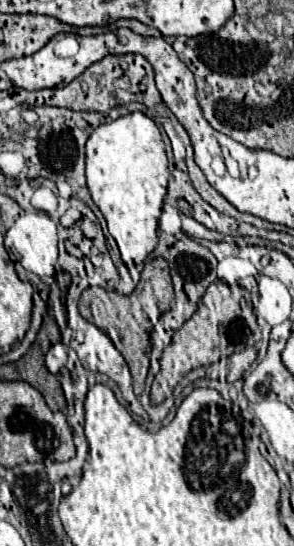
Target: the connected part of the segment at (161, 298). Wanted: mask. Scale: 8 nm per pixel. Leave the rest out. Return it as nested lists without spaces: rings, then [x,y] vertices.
[[[155,258],[145,264],[140,281],[130,295],[121,295],[95,286],[87,288],[79,299],[80,314],[107,334],[117,350],[124,356],[131,368],[133,388],[137,396],[141,396],[141,392],[145,390],[145,378],[149,371],[151,352],[150,333],[153,325],[145,312],[163,314],[165,310],[171,308],[173,298],[175,296],[173,296],[169,265],[163,258]]]

